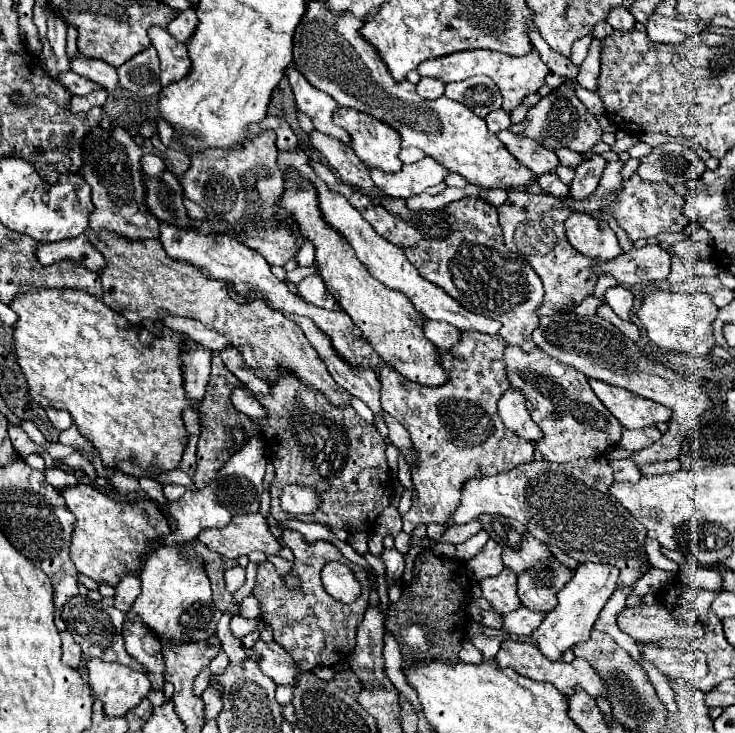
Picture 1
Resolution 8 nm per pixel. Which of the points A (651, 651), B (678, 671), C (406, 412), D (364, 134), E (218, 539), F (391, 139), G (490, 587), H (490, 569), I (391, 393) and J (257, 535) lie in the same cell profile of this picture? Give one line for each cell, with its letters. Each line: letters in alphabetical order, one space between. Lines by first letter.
A B
C I
D F
E J
G
H

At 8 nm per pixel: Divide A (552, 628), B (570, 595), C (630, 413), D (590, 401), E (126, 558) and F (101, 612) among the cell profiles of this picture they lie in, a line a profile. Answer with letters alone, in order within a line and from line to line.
A B
C
D
E
F

